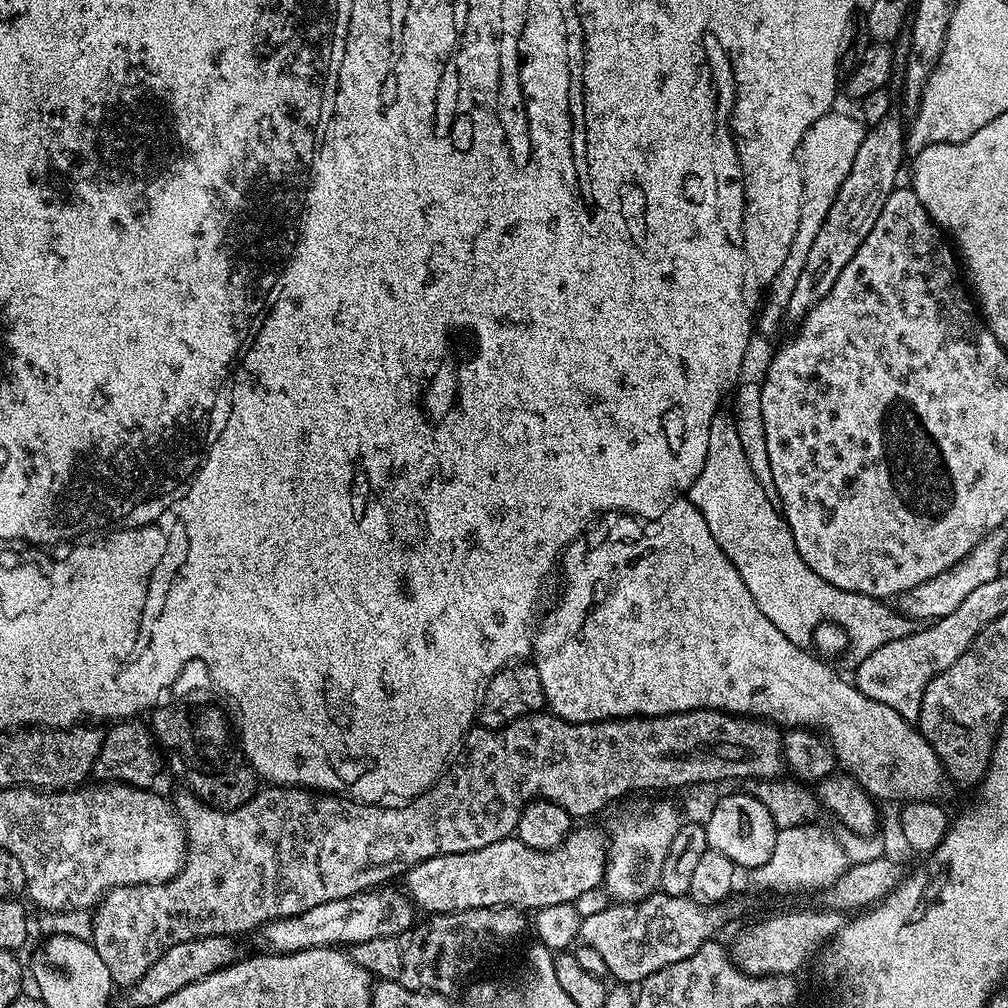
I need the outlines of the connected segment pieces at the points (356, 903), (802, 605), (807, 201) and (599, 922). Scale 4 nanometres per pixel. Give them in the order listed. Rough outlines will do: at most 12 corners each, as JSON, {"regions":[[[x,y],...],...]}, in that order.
{"regions":[[[399,887],[322,902],[259,929],[272,954],[351,946],[418,920]],[[735,415],[710,422],[687,499],[750,598],[799,648],[820,624],[849,665],[918,628],[818,578],[766,498]],[[827,112],[800,143],[802,214],[759,309],[740,380],[769,372],[806,254],[830,214],[866,128]],[[655,891],[581,919],[624,986],[690,958],[724,906]]]}

